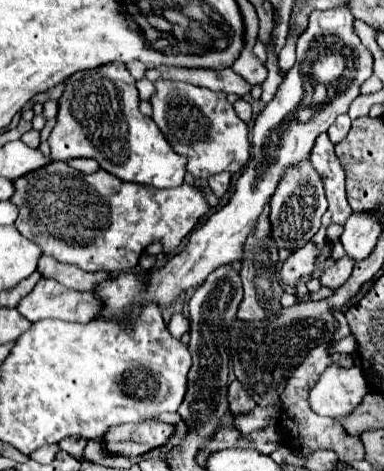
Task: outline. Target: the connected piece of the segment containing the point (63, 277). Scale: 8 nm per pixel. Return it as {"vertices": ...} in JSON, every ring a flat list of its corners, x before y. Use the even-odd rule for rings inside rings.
{"vertices":[[41,256,39,258,39,272,43,276,55,278,63,286,67,286,71,290,79,290,79,292,95,290,97,284,101,284,101,282,111,278,109,272,85,272,85,270,79,270,77,266,69,266,69,264,57,262,51,256]]}

